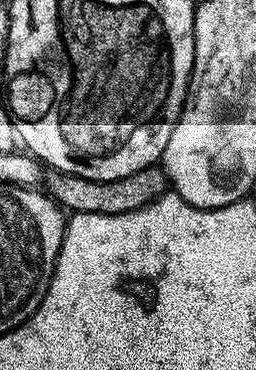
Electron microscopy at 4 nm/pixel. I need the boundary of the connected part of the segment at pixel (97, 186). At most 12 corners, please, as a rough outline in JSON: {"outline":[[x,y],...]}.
{"outline":[[161,164],[111,181],[50,171],[44,189],[71,214],[124,215],[168,191]]}

